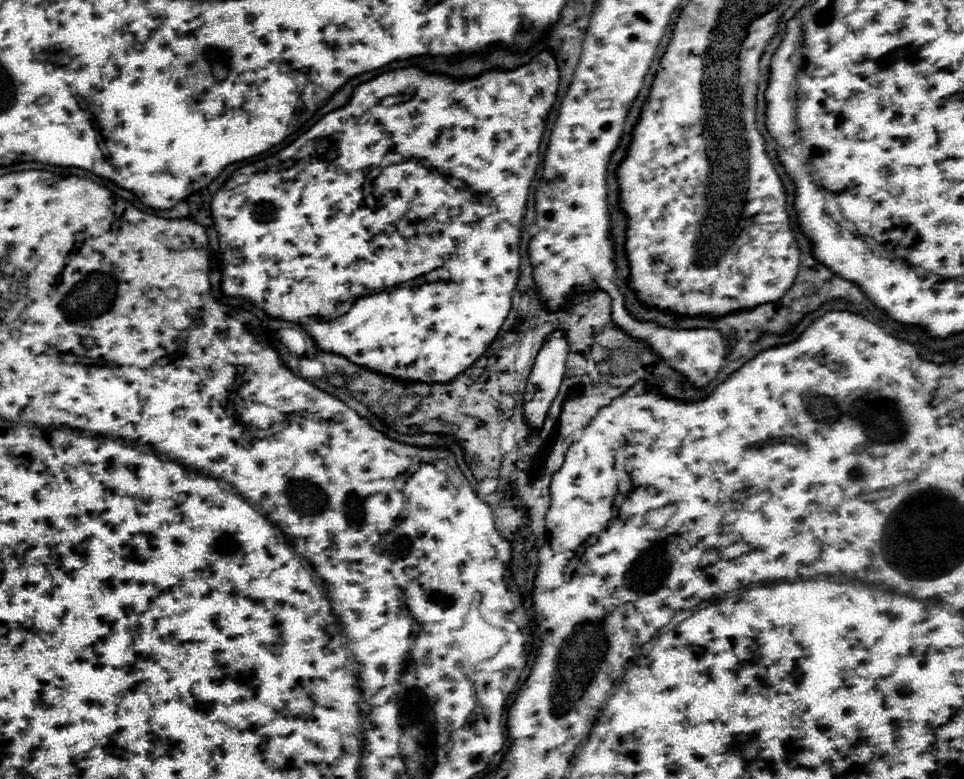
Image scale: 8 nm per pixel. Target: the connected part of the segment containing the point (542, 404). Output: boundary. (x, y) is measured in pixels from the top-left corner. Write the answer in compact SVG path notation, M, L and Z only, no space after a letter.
M556 331L546 339L544 347L540 349L540 353L534 361L532 373L528 377L526 393L524 393L524 419L526 419L526 425L530 427L530 431L540 431L546 421L548 409L550 409L554 397L558 395L558 389L560 389L564 373L566 373L566 355L568 355L568 343L566 343L564 335L560 331Z

